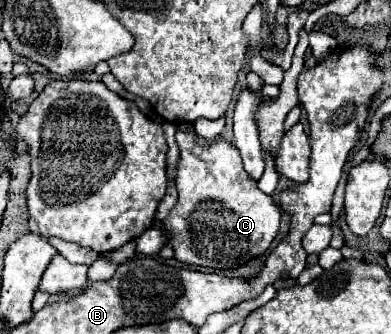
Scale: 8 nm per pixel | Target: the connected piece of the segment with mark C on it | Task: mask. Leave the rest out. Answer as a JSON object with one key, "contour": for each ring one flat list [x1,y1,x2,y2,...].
{"contour":[[176,133,176,143,180,147,180,159,176,165,176,189,178,189,178,203,172,207,164,225,172,231,170,245,176,251,176,259,190,265,202,267,242,267,254,257,266,253,270,243,274,241,278,227,280,227,280,209,276,207,274,199,258,189,258,183,244,173,240,153,224,139,214,139,208,149,200,149,196,145,192,133]]}

